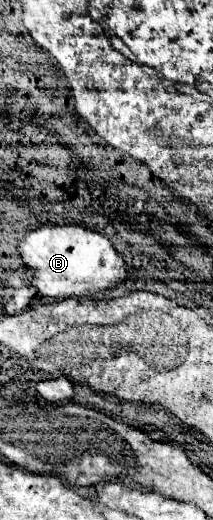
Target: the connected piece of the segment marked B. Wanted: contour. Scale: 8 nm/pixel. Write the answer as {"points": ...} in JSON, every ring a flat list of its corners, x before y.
{"points":[[39,226,29,230,17,246,17,254,27,268,35,274,31,276,31,286,35,286,43,296,49,298,71,298,71,296,95,296,107,292,129,280,123,256,113,248,111,240,99,232,81,226]]}

